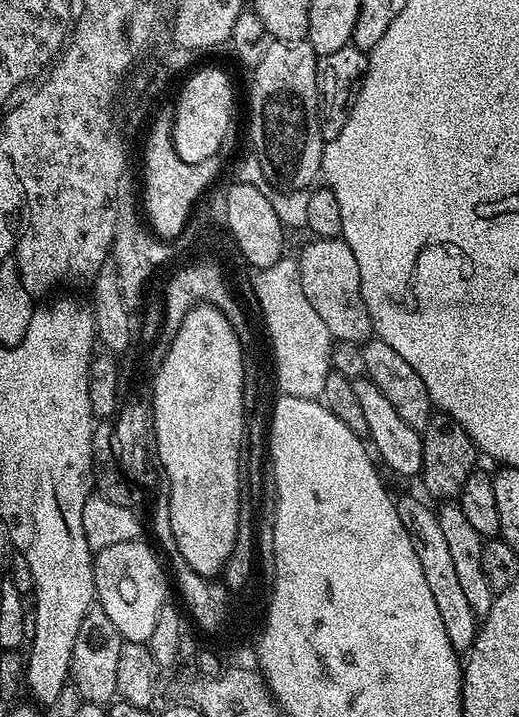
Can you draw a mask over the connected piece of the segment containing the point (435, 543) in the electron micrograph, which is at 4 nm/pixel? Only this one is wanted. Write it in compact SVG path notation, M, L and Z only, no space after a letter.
M398 496L396 510L403 526L410 534L414 554L421 563L422 574L425 575L430 594L433 595L437 605L438 615L442 617L442 626L446 626L446 638L450 638L457 653L467 653L476 640L478 616L470 609L466 594L463 593L458 577L455 576L454 562L451 561L450 550L447 548L446 538L443 537L442 526L436 518L436 512L414 496Z

